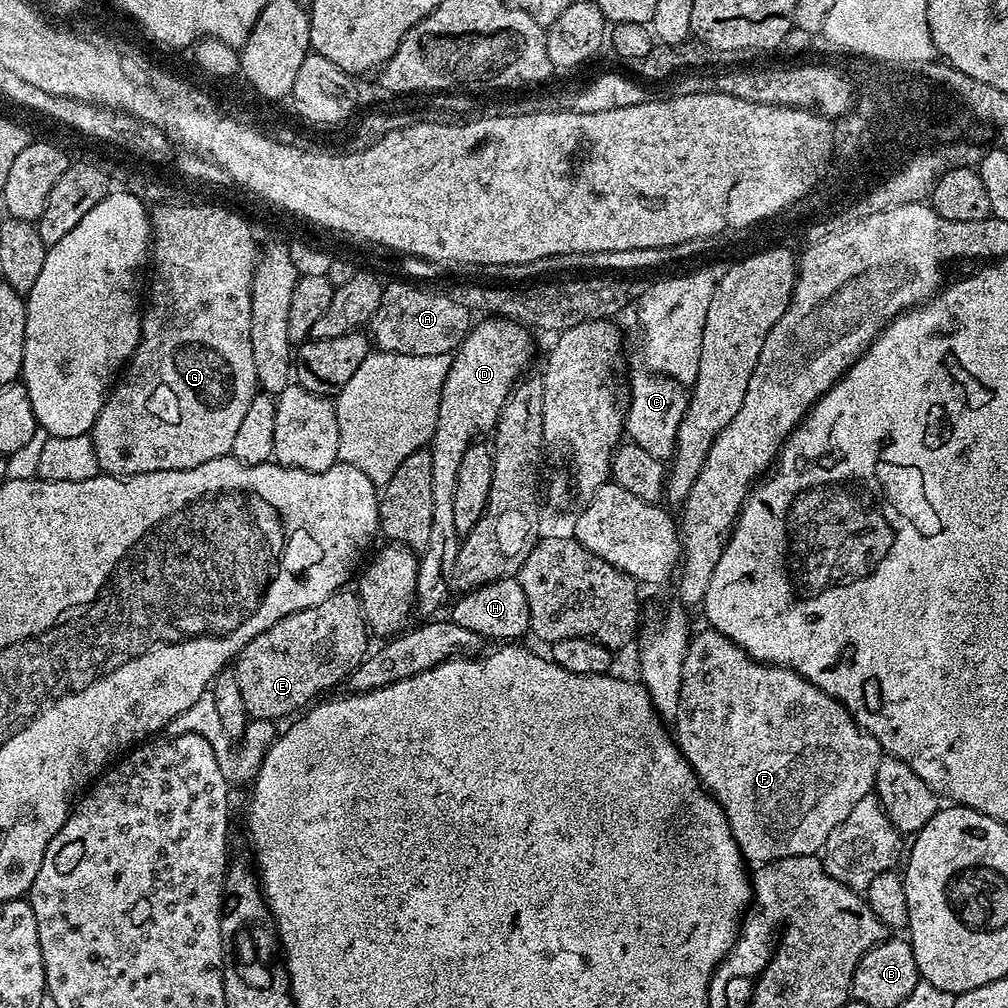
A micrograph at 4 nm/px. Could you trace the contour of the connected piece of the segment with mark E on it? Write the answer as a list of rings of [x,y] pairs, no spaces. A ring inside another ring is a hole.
[[[338,591],[330,598],[318,602],[318,606],[310,606],[274,622],[270,630],[262,630],[262,634],[258,634],[238,653],[234,660],[238,690],[242,693],[242,702],[246,702],[246,710],[251,719],[280,722],[283,716],[291,717],[299,713],[321,694],[331,693],[328,691],[335,684],[343,685],[350,673],[363,662],[370,651],[370,629],[364,619],[359,595],[355,591],[348,591]]]

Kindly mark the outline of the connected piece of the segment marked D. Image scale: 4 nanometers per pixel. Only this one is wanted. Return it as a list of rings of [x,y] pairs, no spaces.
[[[484,318],[473,323],[468,330],[468,336],[463,340],[452,356],[452,365],[446,374],[446,382],[442,386],[440,405],[438,406],[438,422],[430,441],[432,453],[432,507],[430,521],[430,542],[426,542],[422,555],[418,560],[416,575],[416,599],[414,601],[415,615],[420,618],[432,618],[444,604],[444,599],[450,596],[448,583],[450,573],[454,570],[454,562],[458,559],[458,550],[462,533],[454,527],[454,486],[458,482],[458,466],[462,463],[462,454],[474,443],[483,432],[491,433],[500,417],[502,406],[513,388],[520,383],[522,377],[529,371],[528,363],[532,360],[532,336],[523,323],[501,318]]]

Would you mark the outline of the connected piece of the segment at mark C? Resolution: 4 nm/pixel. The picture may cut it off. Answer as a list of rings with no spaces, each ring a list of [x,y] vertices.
[[[643,371],[632,376],[632,397],[628,404],[626,400],[626,436],[631,443],[642,446],[646,454],[654,454],[654,458],[668,462],[676,453],[676,439],[688,409],[689,393],[685,385],[677,384],[669,376]]]

